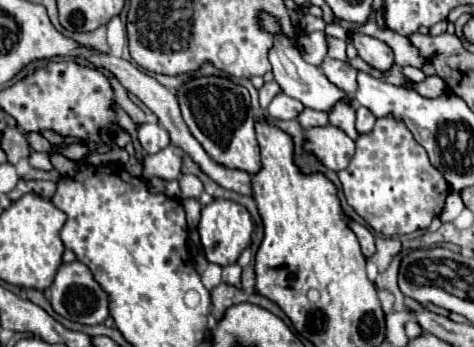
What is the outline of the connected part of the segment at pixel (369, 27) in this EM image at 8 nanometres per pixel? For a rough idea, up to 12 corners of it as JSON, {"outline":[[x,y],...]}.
{"outline":[[368,21],[354,33],[384,41],[394,51],[396,65],[422,67],[418,49],[390,29]]}

